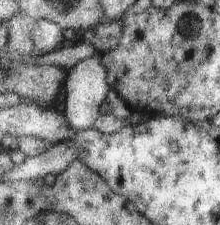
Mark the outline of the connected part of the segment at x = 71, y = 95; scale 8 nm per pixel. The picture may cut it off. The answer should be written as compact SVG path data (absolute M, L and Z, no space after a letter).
M101 54L74 65L64 84L65 109L70 123L76 129L95 127L102 115L102 105L113 90L109 83L109 70Z

